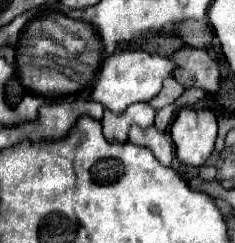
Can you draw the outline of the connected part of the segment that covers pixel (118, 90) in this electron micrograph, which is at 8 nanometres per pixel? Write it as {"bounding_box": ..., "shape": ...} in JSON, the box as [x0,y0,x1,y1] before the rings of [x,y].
{"bounding_box":[91,50,175,114],"shape":[[[119,50],[109,54],[99,70],[95,88],[91,92],[91,100],[101,102],[105,108],[109,108],[115,114],[121,114],[127,110],[129,104],[135,102],[149,102],[155,98],[161,90],[161,82],[171,76],[175,64],[169,58],[163,58],[159,54],[149,54],[143,50]]]}

